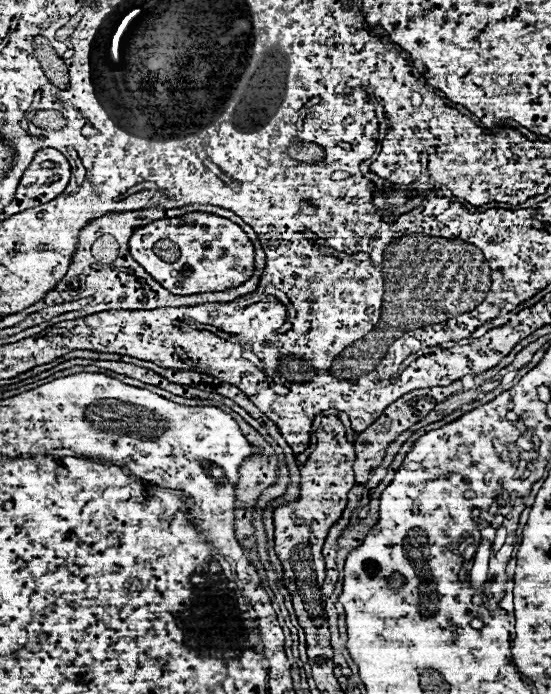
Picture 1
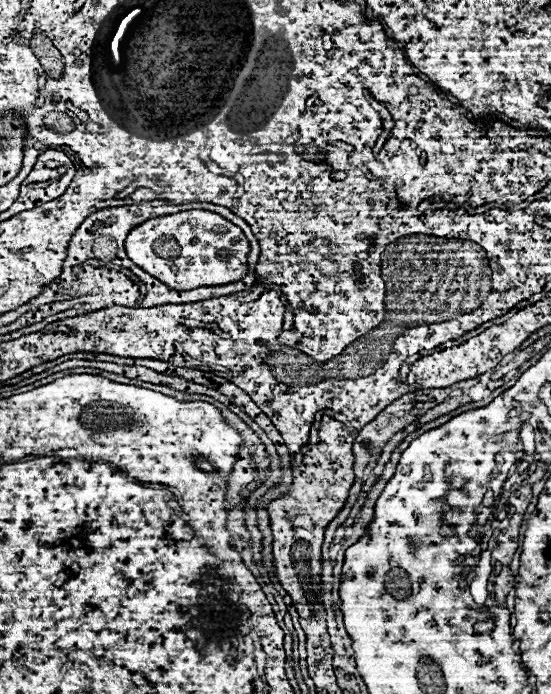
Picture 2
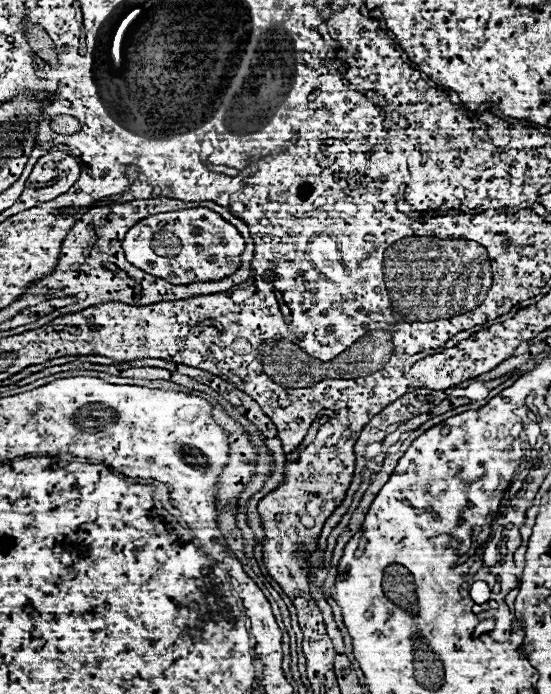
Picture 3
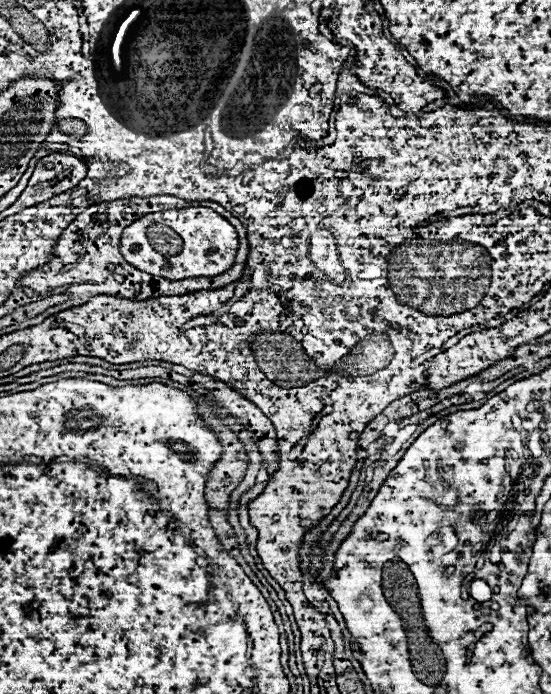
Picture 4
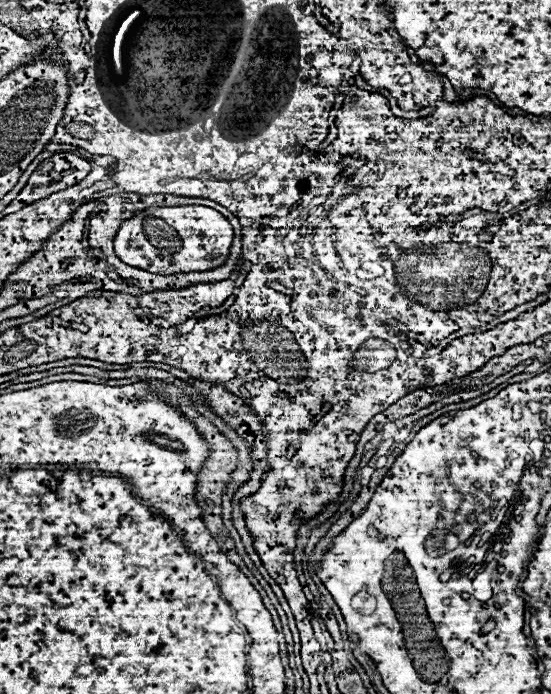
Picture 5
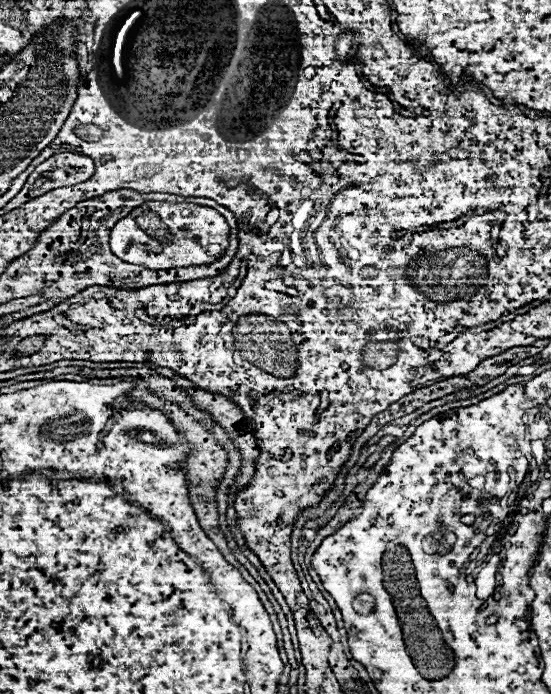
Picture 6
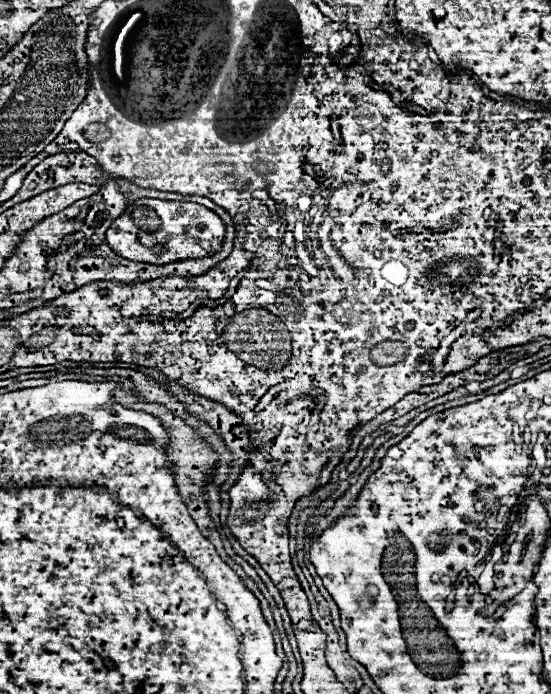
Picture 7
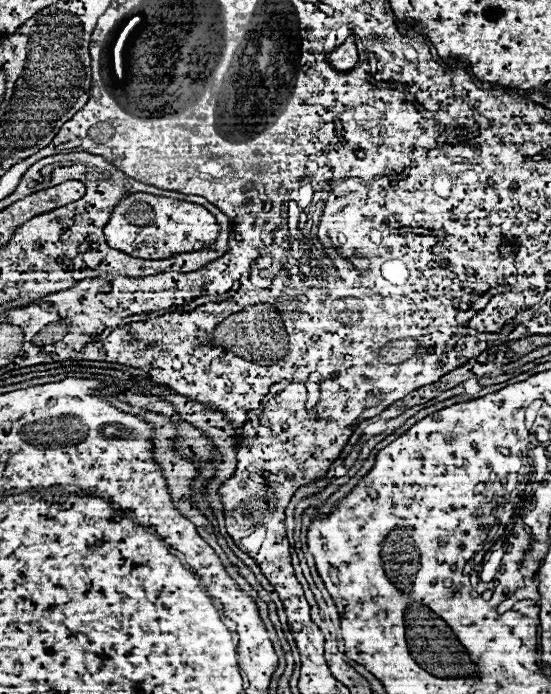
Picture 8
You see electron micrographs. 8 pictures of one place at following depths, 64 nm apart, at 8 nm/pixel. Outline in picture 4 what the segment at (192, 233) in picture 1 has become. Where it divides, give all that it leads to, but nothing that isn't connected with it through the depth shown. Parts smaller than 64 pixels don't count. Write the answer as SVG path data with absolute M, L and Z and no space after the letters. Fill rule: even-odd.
M180 208L180 210L164 210L156 214L142 216L134 224L130 224L122 232L122 256L128 264L134 268L140 268L142 272L148 272L152 276L160 276L166 280L186 280L186 278L212 278L220 276L236 262L236 250L238 250L238 234L234 226L222 218L218 212L210 208ZM152 238L180 238L182 248L176 256L162 256L154 250Z

